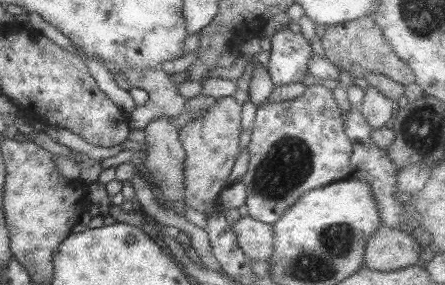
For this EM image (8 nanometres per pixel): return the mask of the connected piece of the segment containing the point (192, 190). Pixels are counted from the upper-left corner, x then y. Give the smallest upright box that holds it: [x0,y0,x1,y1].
[178,96,241,213]

